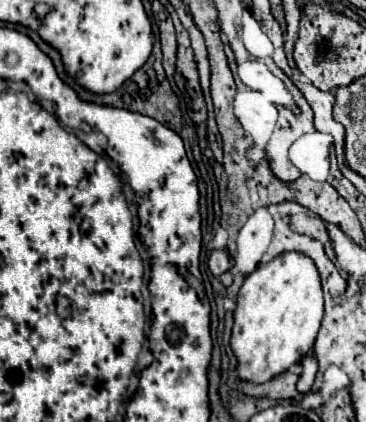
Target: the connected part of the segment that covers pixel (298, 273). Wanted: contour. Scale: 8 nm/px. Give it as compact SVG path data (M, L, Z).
M287 251L277 255L269 263L259 265L253 273L247 275L237 295L231 347L239 359L241 379L263 383L269 381L273 375L287 371L295 361L299 361L313 349L317 331L321 327L321 319L323 319L323 287L319 281L319 269L315 269L315 261L311 261L311 257L307 257L305 253Z

